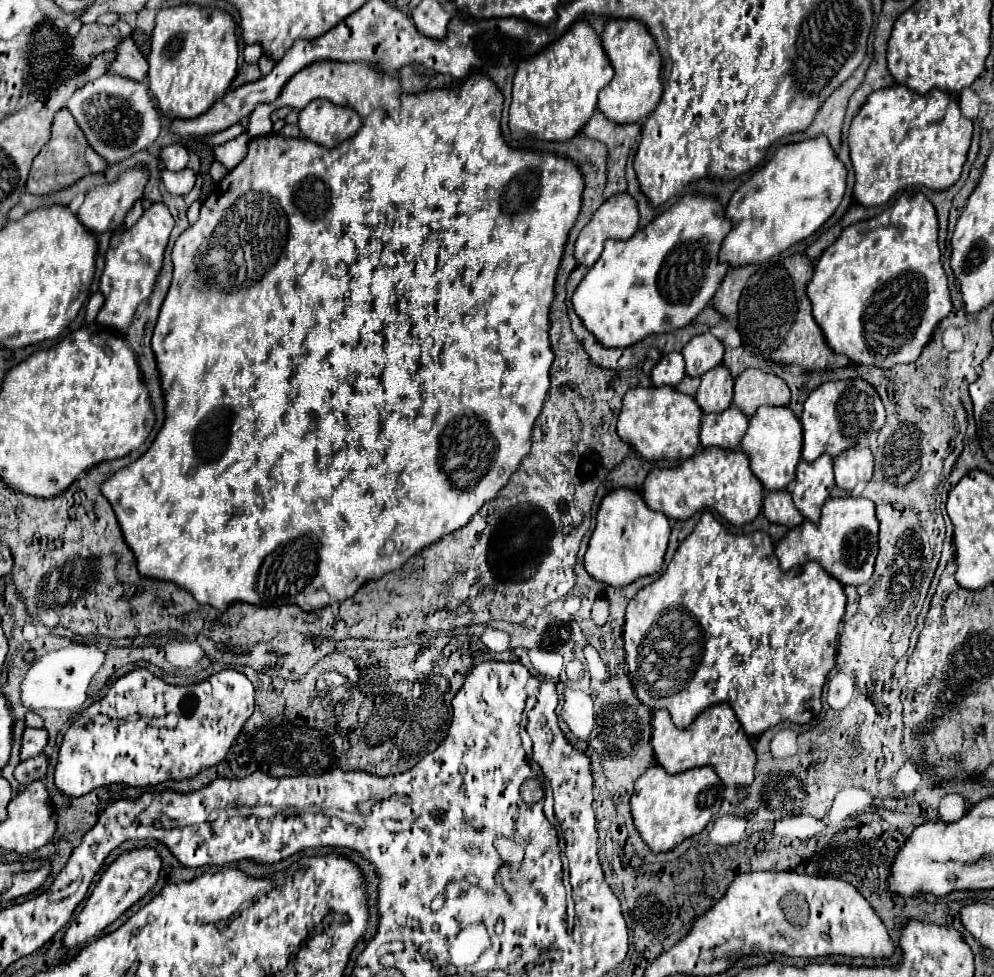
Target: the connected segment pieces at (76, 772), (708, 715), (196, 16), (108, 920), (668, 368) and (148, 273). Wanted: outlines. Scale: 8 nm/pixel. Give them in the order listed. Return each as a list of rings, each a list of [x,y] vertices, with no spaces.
[[[146,668],[130,670],[114,682],[102,700],[90,704],[80,716],[72,720],[60,744],[58,762],[54,766],[54,786],[64,796],[76,798],[103,785],[126,784],[144,788],[166,780],[194,778],[202,768],[216,766],[224,760],[252,712],[254,686],[244,674],[236,670],[220,670],[194,686],[166,684]]]
[[[728,704],[710,706],[706,712],[698,716],[698,720],[688,728],[676,728],[668,710],[652,712],[652,746],[658,764],[670,772],[684,772],[698,766],[712,766],[720,776],[722,784],[728,788],[750,786],[754,780],[756,752],[750,744],[750,738],[742,730],[734,710]]]
[[[182,4],[174,8],[162,8],[156,16],[156,28],[152,34],[150,56],[148,56],[148,88],[158,102],[158,108],[178,120],[188,120],[204,114],[214,102],[218,102],[230,88],[236,76],[238,64],[238,38],[236,22],[228,12],[200,8],[196,4]]]
[[[134,848],[128,852],[122,852],[110,866],[108,870],[100,876],[100,880],[96,882],[92,894],[88,896],[84,908],[80,910],[80,914],[70,922],[68,930],[64,932],[62,938],[62,946],[60,950],[66,952],[78,944],[84,944],[88,938],[94,938],[96,934],[100,934],[106,926],[110,926],[118,916],[122,916],[132,904],[136,904],[148,890],[152,890],[152,886],[158,880],[158,872],[162,868],[162,860],[156,854],[156,850],[152,848]]]
[[[664,356],[652,370],[654,386],[678,386],[684,378],[684,358],[682,356]]]
[[[156,202],[148,210],[144,210],[140,220],[132,228],[118,230],[112,234],[110,248],[104,256],[104,272],[100,276],[100,292],[106,298],[96,318],[100,324],[110,326],[120,332],[126,332],[130,328],[138,304],[146,300],[154,290],[158,272],[162,270],[164,250],[166,250],[172,228],[174,228],[174,218],[168,206],[162,202]]]

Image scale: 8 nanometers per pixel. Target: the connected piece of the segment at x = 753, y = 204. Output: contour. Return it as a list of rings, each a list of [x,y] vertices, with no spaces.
[[[826,138],[778,148],[774,158],[744,182],[726,206],[732,230],[724,238],[718,260],[736,268],[764,262],[816,232],[838,208],[846,190],[846,168]]]

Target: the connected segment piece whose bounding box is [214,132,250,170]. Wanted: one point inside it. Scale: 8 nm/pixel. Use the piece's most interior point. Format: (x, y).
(230, 154)

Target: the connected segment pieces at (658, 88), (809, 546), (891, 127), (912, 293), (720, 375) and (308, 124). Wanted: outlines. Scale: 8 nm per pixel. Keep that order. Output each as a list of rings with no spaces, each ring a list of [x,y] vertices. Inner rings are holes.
[[[610,20],[602,32],[602,46],[614,68],[614,78],[606,88],[600,90],[598,108],[612,122],[642,124],[644,118],[650,112],[654,112],[662,96],[662,82],[660,82],[662,58],[654,38],[638,20]]]
[[[828,498],[822,508],[818,524],[802,522],[778,542],[774,550],[780,568],[790,570],[806,562],[818,562],[832,578],[842,584],[860,586],[870,580],[874,572],[874,560],[878,554],[878,520],[874,504],[864,498]]]
[[[902,84],[878,90],[870,94],[860,112],[850,124],[850,158],[856,172],[854,198],[862,206],[882,206],[888,204],[896,192],[906,186],[918,184],[930,190],[950,188],[962,174],[966,154],[972,140],[972,120],[960,114],[958,98],[942,90],[930,90],[930,94],[914,94]]]
[[[904,192],[882,214],[844,228],[838,240],[818,258],[806,294],[812,302],[814,320],[834,352],[862,366],[892,368],[894,364],[914,362],[928,344],[934,328],[952,310],[948,280],[940,262],[938,220],[932,202],[920,192]]]
[[[720,364],[702,376],[702,384],[696,392],[696,402],[704,414],[724,412],[732,404],[732,388],[734,378],[730,376],[730,370]]]
[[[312,100],[298,114],[298,126],[304,138],[334,148],[344,140],[350,140],[362,126],[360,116],[350,108],[334,106],[326,100]]]

